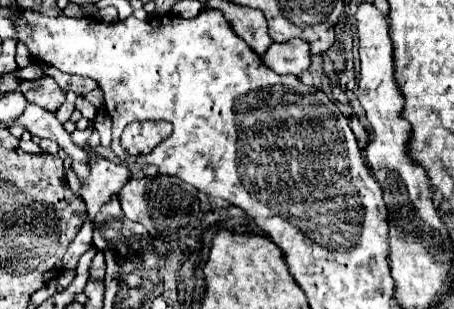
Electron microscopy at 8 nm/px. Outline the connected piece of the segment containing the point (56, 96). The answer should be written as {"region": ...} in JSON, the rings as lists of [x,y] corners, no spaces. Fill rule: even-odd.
{"region":[[[41,78],[33,82],[23,82],[19,90],[25,94],[25,98],[37,106],[47,108],[49,112],[57,112],[59,106],[65,102],[65,90],[59,88],[59,84],[53,78]]]}

